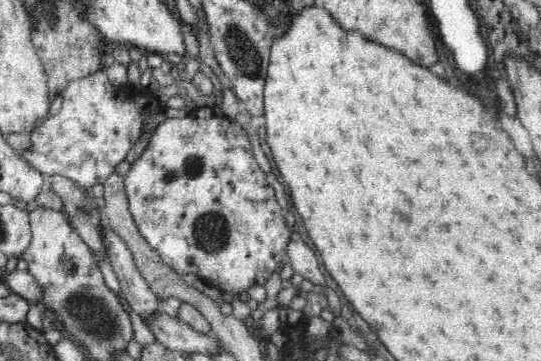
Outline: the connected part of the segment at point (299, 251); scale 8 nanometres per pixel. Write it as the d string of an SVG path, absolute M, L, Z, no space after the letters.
M291 237L285 257L285 262L291 264L294 272L312 281L316 289L322 290L325 287L325 277L319 269L317 255L299 238Z

